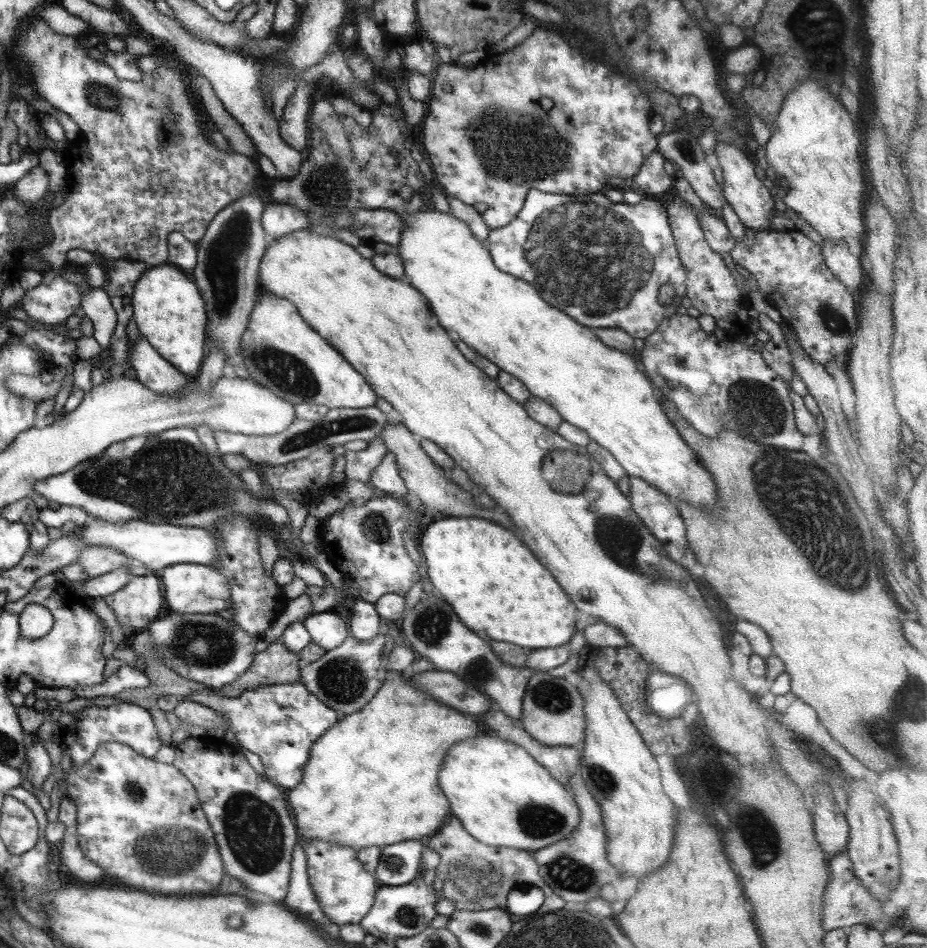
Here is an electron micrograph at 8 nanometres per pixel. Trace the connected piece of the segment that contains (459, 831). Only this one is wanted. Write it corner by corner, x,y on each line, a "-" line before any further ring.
453,815
445,818
435,834
429,838
421,838
424,846
439,854
439,863
434,868
434,878
441,880
439,895
450,900
455,910
489,910
493,908
506,910
506,896
517,886
534,886
544,894
538,912
548,912
563,908
563,900
547,886
538,875
538,866
532,851
511,849
510,847
494,847
477,842
461,827

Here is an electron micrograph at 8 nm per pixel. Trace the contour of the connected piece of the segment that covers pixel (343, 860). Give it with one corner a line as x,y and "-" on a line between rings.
330,842
300,844
306,854
307,876
321,912
333,924
359,924
369,912
379,885
374,875
367,872
356,859
356,852
346,846

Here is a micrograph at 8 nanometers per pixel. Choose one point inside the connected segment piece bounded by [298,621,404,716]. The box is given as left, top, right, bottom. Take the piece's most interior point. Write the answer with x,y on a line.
346,677

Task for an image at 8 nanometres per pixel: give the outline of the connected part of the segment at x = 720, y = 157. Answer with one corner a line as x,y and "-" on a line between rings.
716,142
713,152
717,158
717,166
721,168
721,178
723,182
720,185
723,199
731,206
733,212
739,217
739,220
744,224
745,228
754,231
771,231
767,227
767,221
772,217
771,213
775,210
772,200
772,188
764,181
760,181
753,173
753,164
750,161
750,153
741,150
735,145
725,144
725,142

